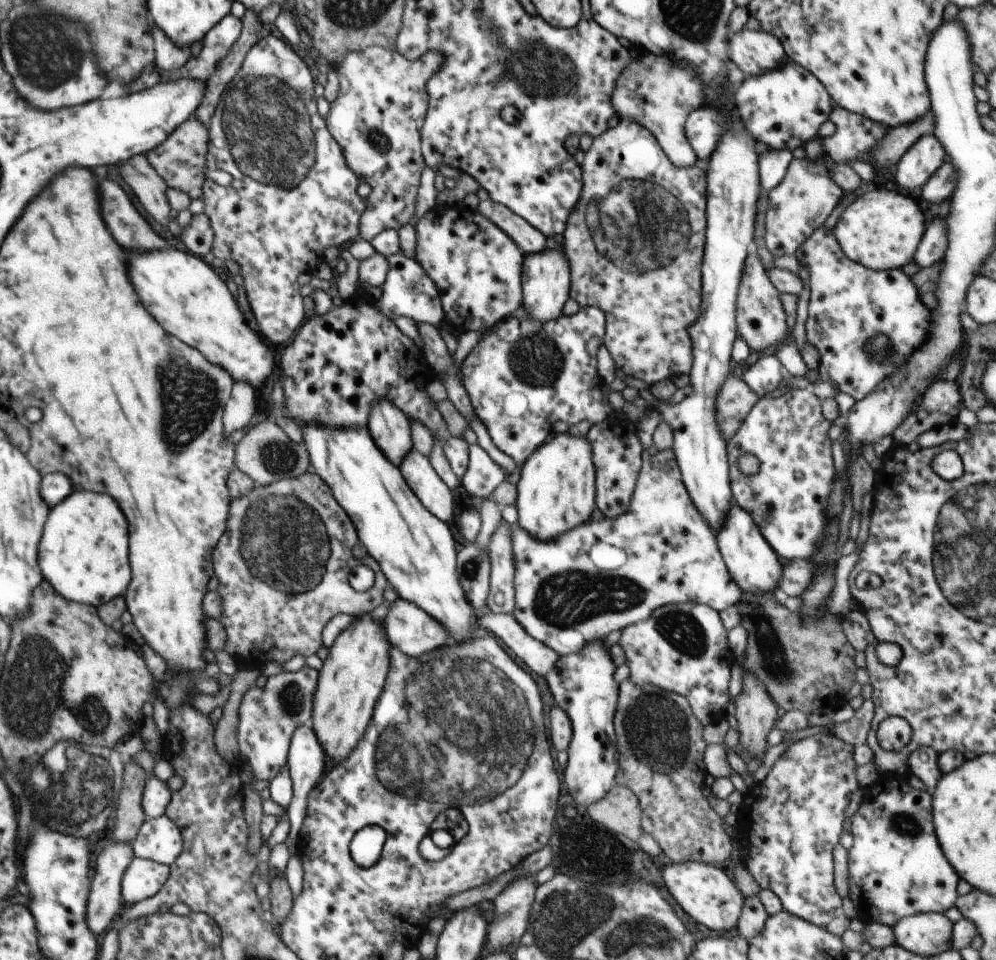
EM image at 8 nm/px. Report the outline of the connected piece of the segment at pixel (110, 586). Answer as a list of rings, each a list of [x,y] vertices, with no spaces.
[[[74,490],[61,505],[54,506],[54,514],[50,514],[50,522],[46,522],[46,538],[41,540],[44,580],[66,599],[98,608],[113,601],[116,596],[124,596],[130,584],[128,522],[108,494]]]

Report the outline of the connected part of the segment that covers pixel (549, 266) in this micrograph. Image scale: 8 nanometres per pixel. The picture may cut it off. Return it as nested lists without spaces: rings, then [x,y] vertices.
[[[551,247],[538,254],[525,254],[522,264],[522,307],[529,318],[538,322],[553,321],[563,315],[570,293],[570,264],[562,254],[562,247]]]

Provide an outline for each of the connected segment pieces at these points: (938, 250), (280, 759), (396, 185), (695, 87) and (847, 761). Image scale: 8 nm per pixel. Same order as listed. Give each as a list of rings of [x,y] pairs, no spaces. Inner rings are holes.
[[[936,218],[930,226],[926,225],[922,241],[914,252],[913,262],[918,266],[932,266],[942,261],[946,254],[946,222],[944,218]]]
[[[303,666],[298,672],[270,676],[264,688],[251,687],[239,709],[238,749],[242,760],[252,768],[254,779],[272,781],[287,765],[289,747],[298,726],[312,726],[314,694],[319,671]]]
[[[372,46],[362,51],[347,51],[335,66],[339,92],[338,97],[330,104],[325,122],[328,132],[342,150],[347,167],[360,181],[367,182],[372,188],[372,192],[364,200],[366,206],[360,218],[359,237],[366,242],[372,241],[384,230],[399,231],[404,224],[413,224],[417,190],[421,174],[427,166],[421,152],[421,129],[429,108],[426,84],[438,70],[442,70],[444,62],[446,60],[440,50],[430,50],[429,53],[422,54],[422,57],[410,61],[396,51]]]
[[[648,52],[648,56],[632,59],[617,77],[610,98],[614,115],[619,119],[628,118],[638,122],[638,126],[650,130],[658,145],[668,156],[668,160],[678,168],[695,166],[698,158],[686,139],[684,126],[692,112],[704,105],[704,82],[698,72],[690,66],[678,66],[678,62],[668,56]]]
[[[830,732],[790,743],[782,749],[782,755],[764,781],[754,783],[743,794],[736,825],[741,862],[754,882],[761,889],[772,890],[780,898],[783,911],[840,937],[848,930],[851,920],[844,913],[842,898],[835,888],[833,850],[844,829],[850,794],[860,788],[853,748]]]

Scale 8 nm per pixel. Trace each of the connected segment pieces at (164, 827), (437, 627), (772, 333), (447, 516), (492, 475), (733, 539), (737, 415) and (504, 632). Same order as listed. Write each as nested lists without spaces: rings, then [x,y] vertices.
[[[168,816],[147,818],[137,838],[131,843],[135,857],[172,867],[182,853],[181,828]]]
[[[400,597],[390,604],[383,622],[391,646],[408,658],[422,657],[449,644],[450,636],[442,624]]]
[[[748,254],[742,272],[740,290],[736,302],[736,325],[738,335],[750,346],[751,351],[764,353],[771,351],[788,338],[786,312],[780,301],[779,291],[768,279],[765,267],[758,254]]]
[[[410,450],[399,470],[408,487],[420,500],[420,503],[438,520],[453,524],[457,513],[451,489],[434,472],[428,457],[418,450]]]
[[[478,444],[469,445],[469,464],[461,485],[471,499],[489,498],[506,476],[506,472],[502,472],[502,468]]]
[[[733,503],[722,522],[722,528],[716,534],[718,550],[728,568],[732,579],[743,592],[752,594],[768,594],[776,592],[778,582],[782,578],[782,564],[774,550],[768,545],[752,516],[744,508]]]
[[[732,371],[728,374],[728,378],[722,384],[722,388],[718,390],[718,398],[716,398],[716,424],[718,424],[724,440],[730,440],[738,432],[744,418],[748,416],[752,406],[759,399],[746,386],[746,382],[742,378],[735,376]]]
[[[482,611],[478,617],[478,626],[504,641],[530,670],[543,677],[550,673],[560,658],[558,652],[527,634],[511,614]]]

